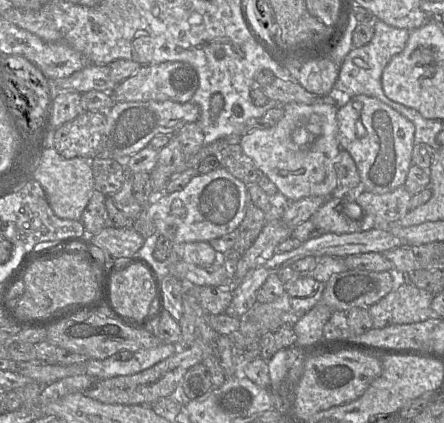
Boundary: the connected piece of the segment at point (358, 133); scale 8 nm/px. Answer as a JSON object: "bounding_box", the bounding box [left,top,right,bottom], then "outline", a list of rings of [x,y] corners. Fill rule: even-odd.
{"bounding_box":[337,95,414,194],"outline":[[[357,95],[338,100],[337,140],[342,150],[346,150],[356,163],[360,179],[360,190],[375,194],[385,194],[404,186],[408,171],[412,165],[414,147],[414,124],[402,114],[377,98]]]}

